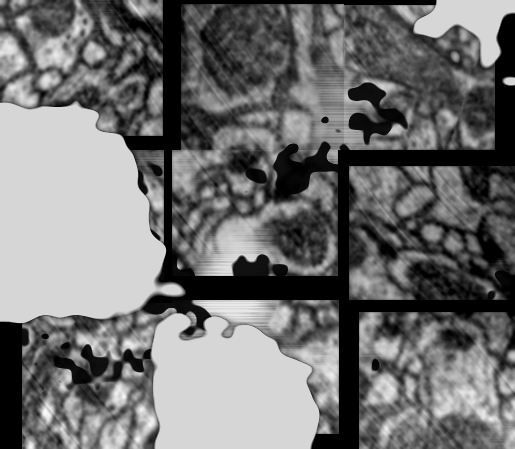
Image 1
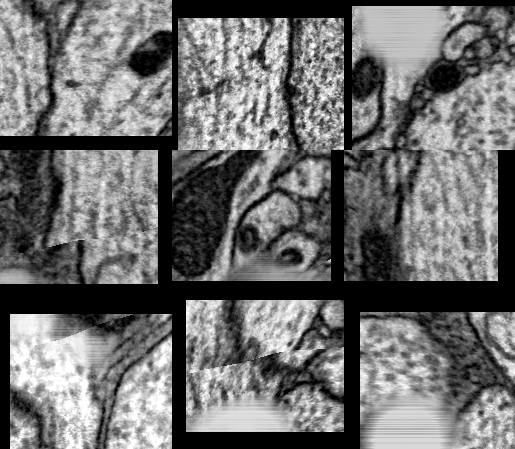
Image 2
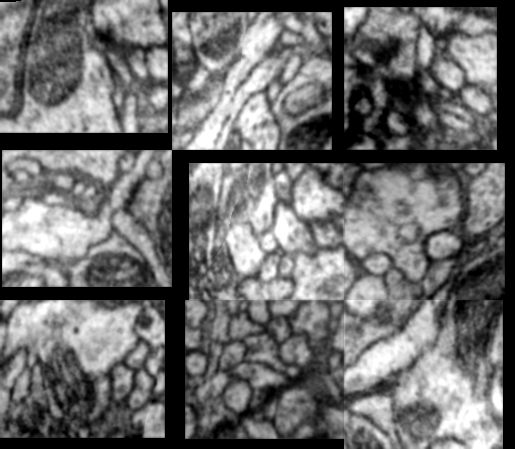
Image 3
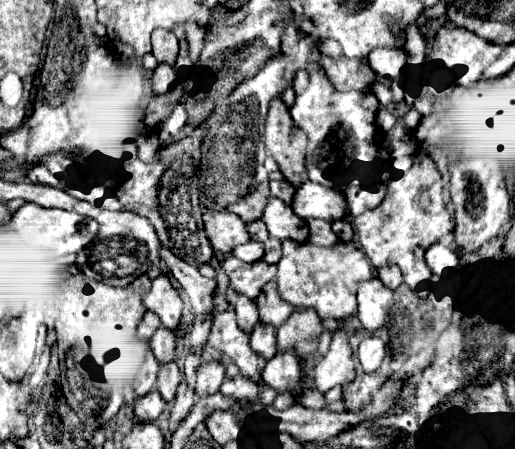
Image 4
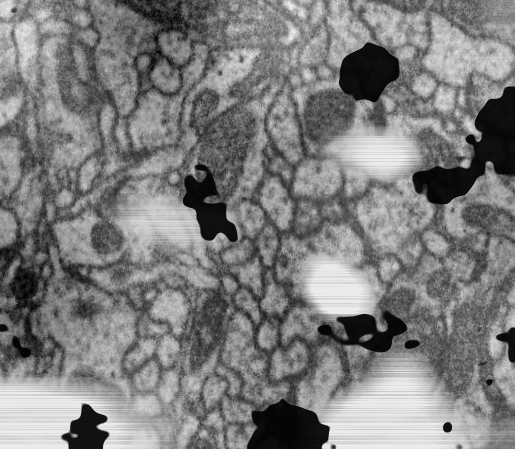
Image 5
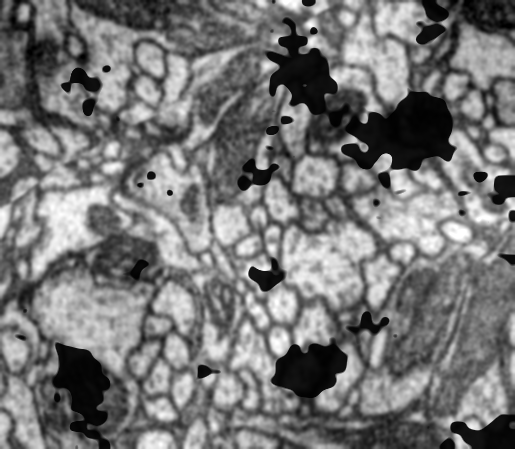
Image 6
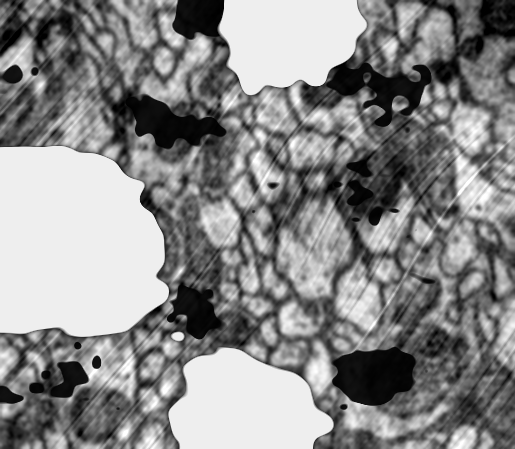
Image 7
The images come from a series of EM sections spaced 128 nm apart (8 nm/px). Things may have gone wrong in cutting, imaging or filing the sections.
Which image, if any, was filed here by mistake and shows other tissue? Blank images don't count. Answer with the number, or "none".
2

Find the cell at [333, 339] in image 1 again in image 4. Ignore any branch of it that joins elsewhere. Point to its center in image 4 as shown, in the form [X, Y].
[343, 265]

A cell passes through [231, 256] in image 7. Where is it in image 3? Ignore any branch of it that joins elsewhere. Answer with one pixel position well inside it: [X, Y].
[269, 270]

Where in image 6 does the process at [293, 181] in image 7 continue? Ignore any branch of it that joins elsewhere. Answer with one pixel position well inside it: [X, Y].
[313, 213]

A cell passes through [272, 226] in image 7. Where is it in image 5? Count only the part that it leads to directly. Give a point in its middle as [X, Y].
[267, 243]

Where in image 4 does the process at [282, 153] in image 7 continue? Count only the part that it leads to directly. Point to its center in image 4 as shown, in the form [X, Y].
[283, 190]

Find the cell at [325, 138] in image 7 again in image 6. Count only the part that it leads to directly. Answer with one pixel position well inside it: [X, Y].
[314, 176]

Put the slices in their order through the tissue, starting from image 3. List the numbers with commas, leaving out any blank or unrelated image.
3, 4, 6, 5, 1, 7

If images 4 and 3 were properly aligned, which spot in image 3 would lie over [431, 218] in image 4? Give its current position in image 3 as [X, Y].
[438, 210]

